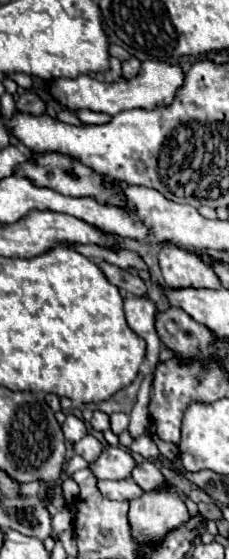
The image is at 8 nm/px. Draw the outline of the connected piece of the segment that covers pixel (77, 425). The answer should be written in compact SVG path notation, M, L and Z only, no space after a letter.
M74 415L66 417L62 429L64 429L66 441L70 441L70 443L78 443L86 435L86 425L78 417L74 417Z

